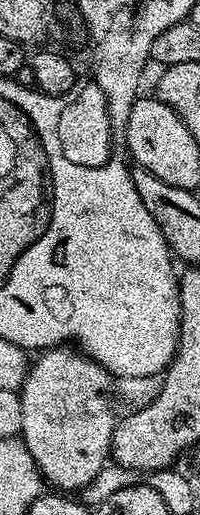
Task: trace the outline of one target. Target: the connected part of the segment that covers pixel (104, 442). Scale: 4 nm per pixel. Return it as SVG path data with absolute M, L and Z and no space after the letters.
M70 346L47 348L35 356L38 357L35 360L33 357L32 363L27 367L26 377L20 389L19 400L23 418L20 438L32 454L34 465L42 472L43 481L49 487L50 484L54 487L51 489L74 494L88 487L111 459L110 443L116 423L114 404L110 401L112 377L104 366Z

